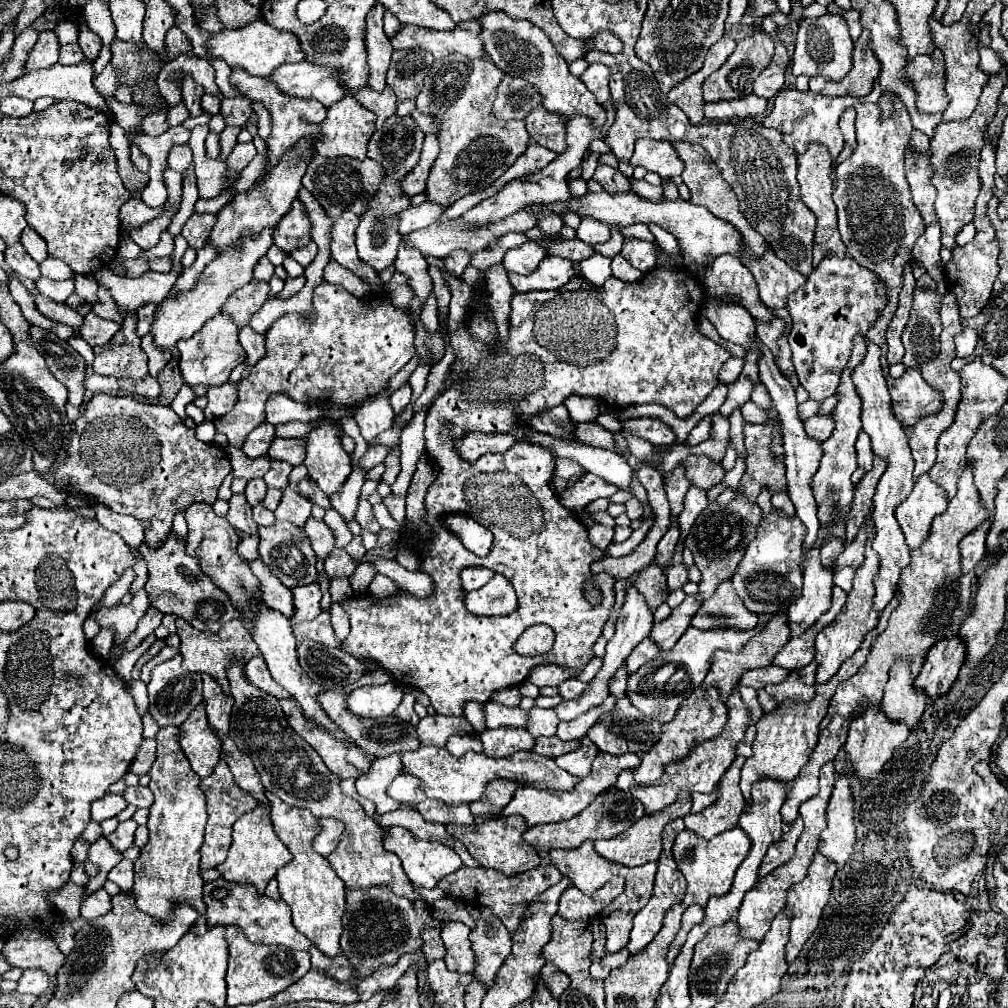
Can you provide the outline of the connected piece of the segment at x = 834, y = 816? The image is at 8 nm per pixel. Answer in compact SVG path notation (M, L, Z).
M842 775L832 791L832 797L826 807L828 827L820 835L818 853L836 863L838 869L846 865L854 853L856 835L854 835L854 813L852 813L852 793L850 781Z

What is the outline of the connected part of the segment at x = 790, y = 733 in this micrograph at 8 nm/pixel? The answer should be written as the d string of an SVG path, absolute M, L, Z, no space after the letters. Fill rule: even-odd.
M894 597L894 599L888 603L886 611L880 615L878 627L876 627L870 635L866 635L866 643L862 643L862 649L858 649L850 659L846 659L846 663L842 663L842 667L838 669L838 673L836 673L828 683L824 683L822 687L816 689L814 701L810 701L810 703L796 703L796 705L794 705L794 703L782 703L774 713L764 715L764 717L758 721L758 725L756 725L758 733L756 733L756 741L754 741L754 745L752 745L754 755L752 755L750 759L746 759L746 763L744 763L744 767L742 767L742 779L740 779L740 789L742 789L742 795L744 795L744 799L746 799L746 805L750 803L750 789L752 789L752 785L754 785L756 781L768 777L768 779L774 779L774 781L780 781L780 783L790 785L790 783L798 777L800 769L808 763L808 759L810 759L810 755L812 755L812 751L814 751L814 747L816 747L820 721L824 719L824 715L826 715L826 711L828 711L828 703L830 703L830 699L832 699L832 695L834 695L838 683L850 679L850 677L858 671L858 667L864 663L864 659L866 659L868 651L870 651L872 639L878 637L878 635L882 633L882 629L886 627L888 615L890 615L890 611L896 607L896 603L898 603L898 601L896 601L896 597Z

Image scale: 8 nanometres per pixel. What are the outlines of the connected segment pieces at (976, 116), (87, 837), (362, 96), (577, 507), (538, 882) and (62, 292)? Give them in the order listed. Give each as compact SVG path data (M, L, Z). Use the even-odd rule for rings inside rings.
M994 75L988 79L988 83L982 89L978 107L968 119L954 121L954 123L940 123L936 127L934 137L930 139L930 165L932 165L932 185L938 191L936 197L936 213L938 223L942 227L942 245L950 251L956 247L956 235L960 229L972 221L974 217L974 201L980 193L980 175L978 175L978 161L980 161L980 149L984 147L984 135L990 119L996 115L996 101L1006 85L1006 79L1002 75Z
M90 821L90 823L86 825L86 829L84 829L84 833L80 835L80 839L82 839L84 843L94 843L100 835L102 835L100 825L98 825L98 823L94 823L94 821Z
M362 87L356 93L352 93L352 97L366 109L376 113L376 125L382 127L382 123L396 113L396 95L390 87L386 87L384 91L374 91L370 87Z
M584 473L582 479L580 479L576 485L568 487L568 489L560 495L560 501L564 503L566 509L570 509L572 513L580 515L582 509L584 509L590 501L594 501L594 499L598 499L598 497L610 497L610 495L614 495L616 491L618 491L618 487L606 483L606 481L600 479L598 475Z
M541 851L539 854L542 860L536 869L524 871L524 873L514 875L514 877L506 877L498 871L488 871L486 867L466 867L466 865L462 865L458 871L440 879L438 887L442 891L446 891L446 895L450 895L454 899L460 899L466 905L488 907L490 911L494 911L496 917L500 917L500 921L506 925L510 935L514 935L514 931L522 923L524 911L528 909L526 905L530 905L534 901L534 897L538 897L540 893L544 893L548 887L556 885L562 879L560 871L556 867L550 867L549 851Z
M46 277L38 279L38 281L36 281L36 287L38 287L38 291L40 291L42 295L46 295L46 297L50 297L50 299L54 299L54 301L60 301L60 303L66 301L66 299L72 295L72 289L74 289L72 279L52 281L52 279L46 279Z

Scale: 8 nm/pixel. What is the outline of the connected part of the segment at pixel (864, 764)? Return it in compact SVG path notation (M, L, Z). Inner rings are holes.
M868 707L860 717L856 717L850 723L848 739L846 739L846 745L844 745L848 765L852 767L854 775L860 781L872 781L882 773L884 765L892 759L896 747L902 745L906 741L906 737L908 737L908 731L902 723L892 723L892 721L886 719L886 715L882 715L882 709Z

